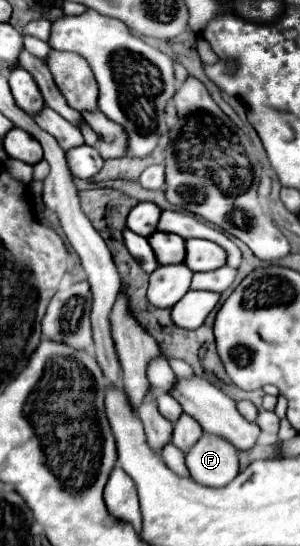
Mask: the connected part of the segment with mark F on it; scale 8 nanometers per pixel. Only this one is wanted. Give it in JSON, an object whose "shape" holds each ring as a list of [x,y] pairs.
{"shape":[[[204,433],[188,451],[186,467],[192,479],[208,487],[224,487],[238,475],[238,451],[224,437]]]}

